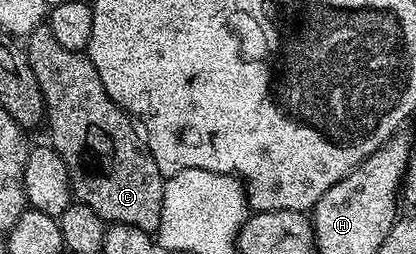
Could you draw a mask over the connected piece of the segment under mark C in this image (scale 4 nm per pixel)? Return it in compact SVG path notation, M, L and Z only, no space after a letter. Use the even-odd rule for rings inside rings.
M47 25L35 27L32 32L26 36L26 50L28 53L28 64L30 69L34 69L34 77L38 77L38 89L42 89L42 97L44 98L44 110L46 112L46 127L52 130L52 139L50 145L62 157L62 161L66 161L66 169L70 172L70 181L72 182L72 194L75 202L84 203L90 209L94 209L98 213L98 217L104 220L105 224L125 223L126 225L134 225L138 229L149 233L159 232L160 218L162 217L162 197L164 196L164 185L166 176L160 172L158 165L154 161L154 157L150 153L145 136L138 130L137 124L131 115L119 107L106 93L106 89L102 85L102 77L98 77L98 69L94 69L94 65L88 60L87 54L83 51L71 51L70 49L62 49L62 45L58 45L58 40L54 37L54 33L50 33Z

